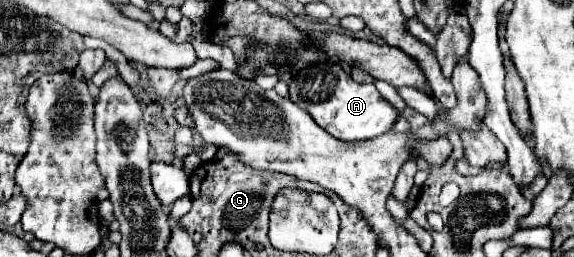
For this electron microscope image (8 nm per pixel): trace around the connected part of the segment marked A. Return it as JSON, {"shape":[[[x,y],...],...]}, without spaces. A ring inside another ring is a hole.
{"shape":[[[328,60],[298,70],[298,74],[292,76],[288,90],[288,98],[302,110],[306,110],[320,128],[330,132],[330,136],[346,142],[370,140],[374,136],[380,136],[392,128],[398,116],[394,106],[380,96],[374,84],[354,82],[340,64],[332,64]]]}

